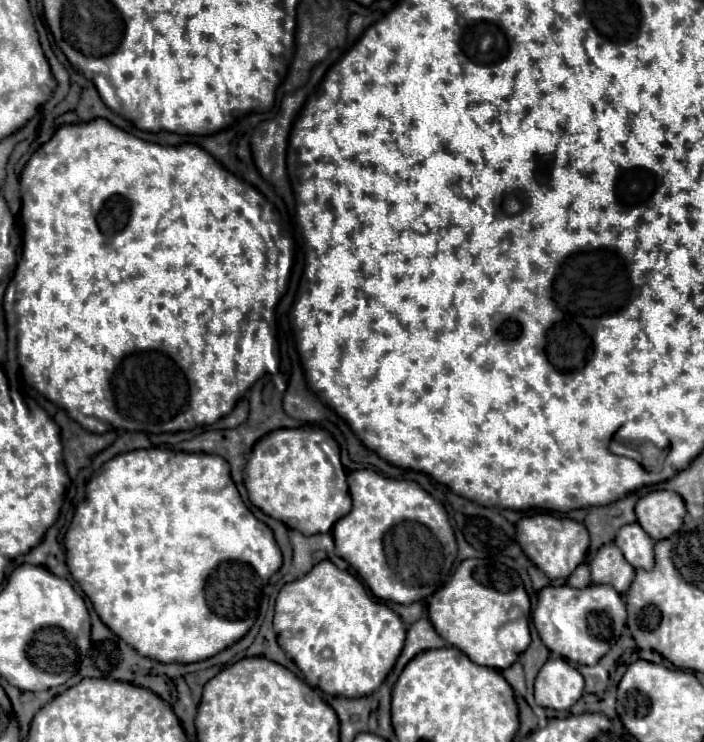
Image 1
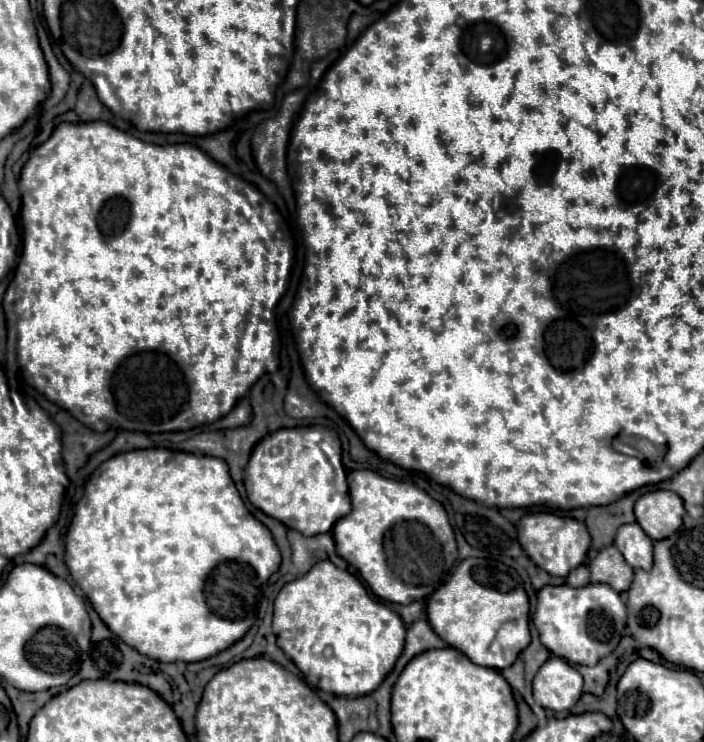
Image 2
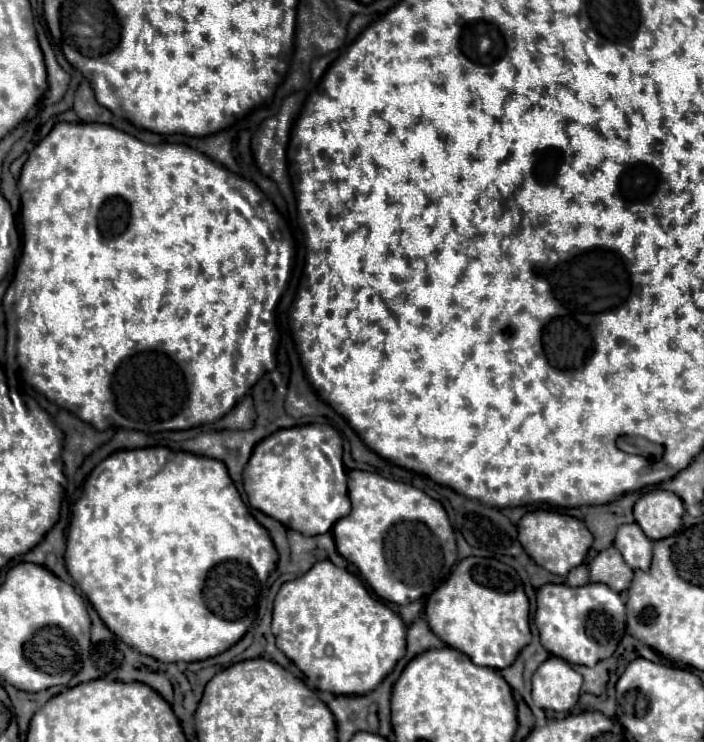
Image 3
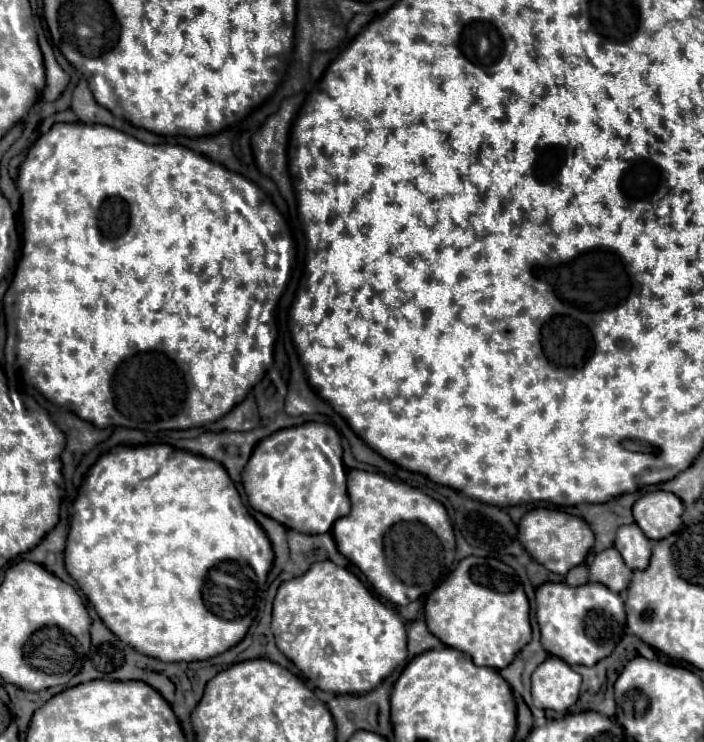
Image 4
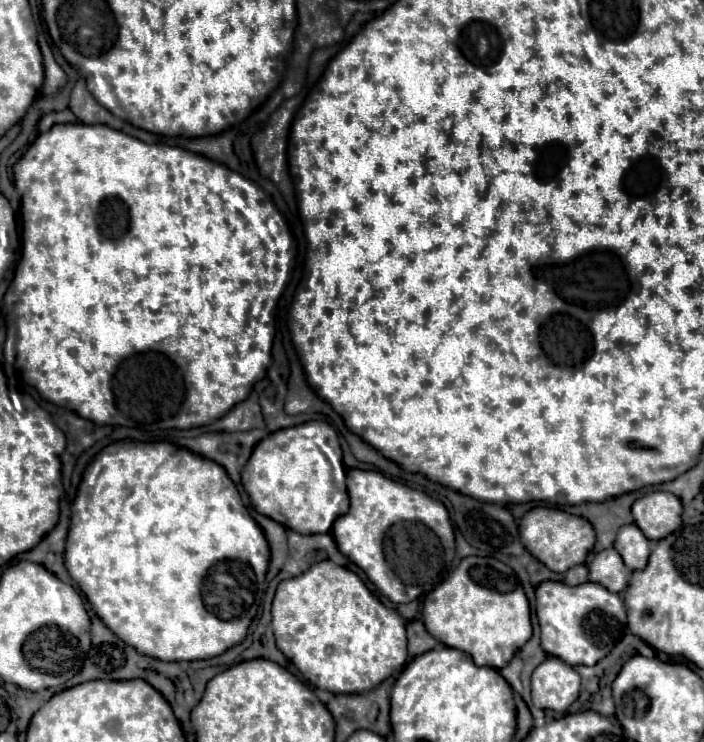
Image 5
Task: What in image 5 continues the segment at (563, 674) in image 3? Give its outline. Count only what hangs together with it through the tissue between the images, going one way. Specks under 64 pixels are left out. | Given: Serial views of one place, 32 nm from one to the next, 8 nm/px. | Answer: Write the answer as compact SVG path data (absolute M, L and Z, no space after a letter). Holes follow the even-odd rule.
M548 656L532 672L532 700L536 708L564 712L580 690L578 672L556 656Z

